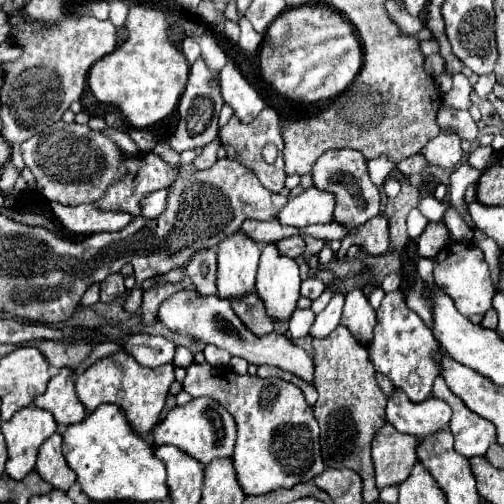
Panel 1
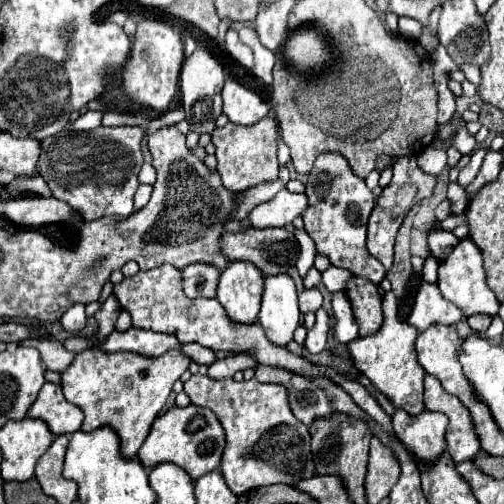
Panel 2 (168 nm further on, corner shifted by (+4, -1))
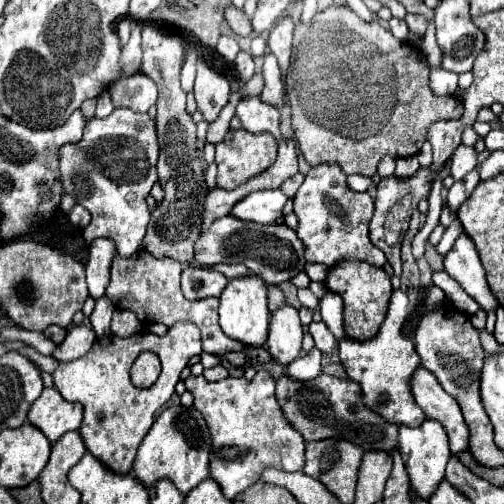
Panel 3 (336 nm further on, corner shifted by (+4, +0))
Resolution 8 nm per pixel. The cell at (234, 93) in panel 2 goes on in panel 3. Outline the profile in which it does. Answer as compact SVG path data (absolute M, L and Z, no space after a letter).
M257 96L241 100L237 106L237 116L247 132L271 132L277 141L282 137L279 110L271 104L265 104Z

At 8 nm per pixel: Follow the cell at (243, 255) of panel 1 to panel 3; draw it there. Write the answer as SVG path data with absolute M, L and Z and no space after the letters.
M255 274L231 280L227 284L227 288L223 290L219 300L221 300L221 306L219 306L221 330L229 338L245 344L247 348L263 348L267 342L267 328L269 328L269 308L267 308L267 286L265 286L265 282Z

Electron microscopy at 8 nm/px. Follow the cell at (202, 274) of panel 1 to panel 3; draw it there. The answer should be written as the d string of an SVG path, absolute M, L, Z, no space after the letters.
M187 266L181 276L181 290L187 300L203 300L209 296L219 296L227 286L227 278L209 268Z

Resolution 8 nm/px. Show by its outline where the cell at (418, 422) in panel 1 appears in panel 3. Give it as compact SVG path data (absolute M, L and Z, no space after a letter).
M425 420L417 428L401 426L399 428L399 452L401 452L401 458L405 462L409 480L411 480L411 496L429 500L429 496L441 484L441 480L445 476L445 464L451 458L451 450L449 450L449 440L447 440L445 428L435 420Z

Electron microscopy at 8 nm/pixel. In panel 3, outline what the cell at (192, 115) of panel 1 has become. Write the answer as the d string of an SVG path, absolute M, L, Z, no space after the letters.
M203 60L197 62L197 80L195 80L195 100L197 108L207 122L215 122L223 106L229 102L231 86L225 76L211 70Z

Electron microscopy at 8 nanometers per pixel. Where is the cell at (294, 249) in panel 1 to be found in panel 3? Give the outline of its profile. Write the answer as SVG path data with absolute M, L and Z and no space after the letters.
M233 216L215 220L209 230L201 232L195 242L195 266L215 266L215 264L245 264L253 274L257 274L265 284L281 284L303 270L303 242L297 232L285 224L255 224Z

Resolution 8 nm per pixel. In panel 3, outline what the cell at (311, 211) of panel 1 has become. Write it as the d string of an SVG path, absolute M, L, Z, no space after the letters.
M259 190L247 194L235 208L231 216L239 220L251 220L257 224L273 224L277 216L283 212L287 196L281 190Z

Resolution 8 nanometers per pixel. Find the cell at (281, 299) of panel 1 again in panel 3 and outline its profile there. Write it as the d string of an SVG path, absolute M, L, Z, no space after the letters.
M285 304L283 308L271 314L267 348L275 362L287 366L291 364L291 360L299 358L301 342L303 342L303 326L299 322L299 314L293 306Z

